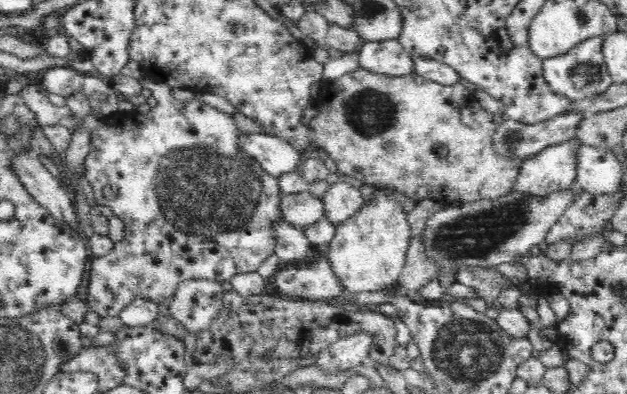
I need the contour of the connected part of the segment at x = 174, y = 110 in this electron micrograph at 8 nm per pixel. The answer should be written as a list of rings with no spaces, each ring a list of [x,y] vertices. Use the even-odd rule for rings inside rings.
[[[147,77],[139,80],[142,88],[150,90],[151,95],[158,99],[156,106],[144,115],[123,107],[105,117],[94,118],[88,114],[83,121],[73,121],[70,109],[47,101],[42,94],[44,87],[38,80],[26,83],[20,92],[26,107],[37,115],[41,125],[59,122],[72,132],[82,125],[93,129],[91,150],[82,172],[93,188],[97,203],[111,207],[113,215],[126,225],[124,239],[116,242],[112,249],[116,261],[100,261],[100,256],[91,257],[86,304],[90,311],[101,317],[118,316],[136,295],[168,306],[180,281],[211,279],[222,283],[234,275],[257,271],[268,257],[276,253],[276,225],[283,220],[279,178],[270,175],[251,153],[241,147],[242,133],[232,114],[219,111],[197,98],[179,101],[173,97],[172,87],[160,80],[154,82]],[[106,185],[117,186],[114,200],[106,200],[103,196],[102,189]]]

